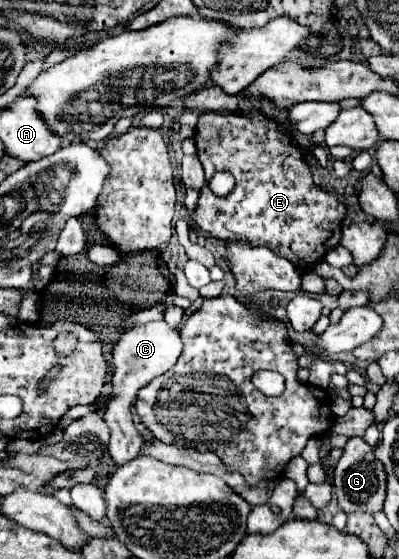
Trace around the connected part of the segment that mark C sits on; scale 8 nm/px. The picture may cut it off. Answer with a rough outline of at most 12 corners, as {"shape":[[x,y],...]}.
{"shape":[[166,321],[130,325],[114,343],[104,409],[116,465],[144,443],[132,421],[142,387],[180,357]]}

